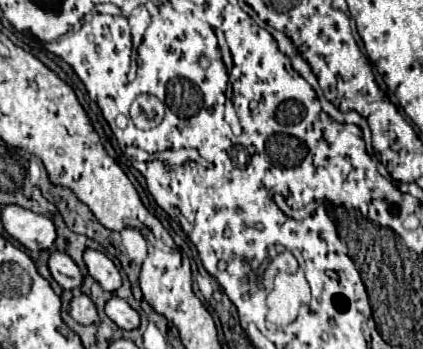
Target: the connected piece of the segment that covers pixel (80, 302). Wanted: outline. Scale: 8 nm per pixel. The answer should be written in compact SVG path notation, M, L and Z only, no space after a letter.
M76 295L70 303L70 315L80 323L80 325L92 325L98 319L98 309L92 303L90 297L86 295Z

